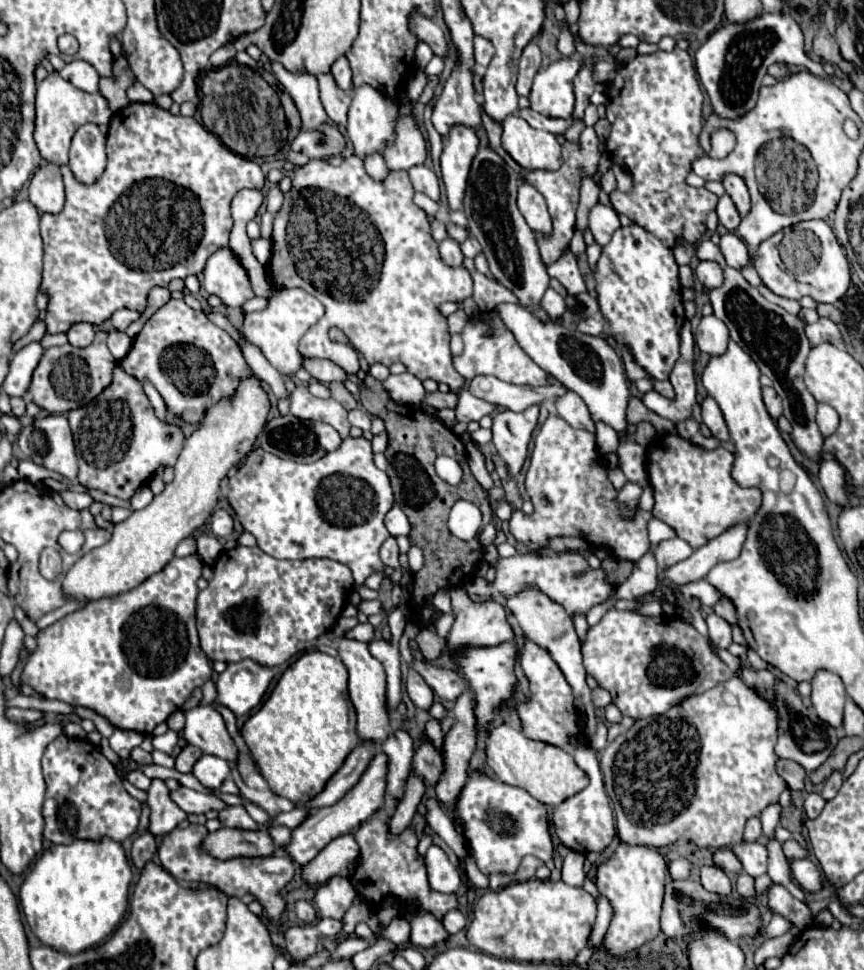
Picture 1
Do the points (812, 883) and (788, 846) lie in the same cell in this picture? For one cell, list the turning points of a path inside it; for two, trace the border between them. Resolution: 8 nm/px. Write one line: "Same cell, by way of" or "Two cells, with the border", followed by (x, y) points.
Two cells, with the border (789, 863), (793, 862), (794, 860), (806, 859), (810, 856)

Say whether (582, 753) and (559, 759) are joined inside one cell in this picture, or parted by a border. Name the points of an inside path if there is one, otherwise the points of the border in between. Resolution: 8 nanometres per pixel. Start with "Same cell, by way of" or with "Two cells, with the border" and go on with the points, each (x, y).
Two cells, with the border (550, 809), (560, 805), (565, 799), (576, 795), (590, 783), (589, 776), (580, 767), (576, 766), (575, 760), (569, 751)

